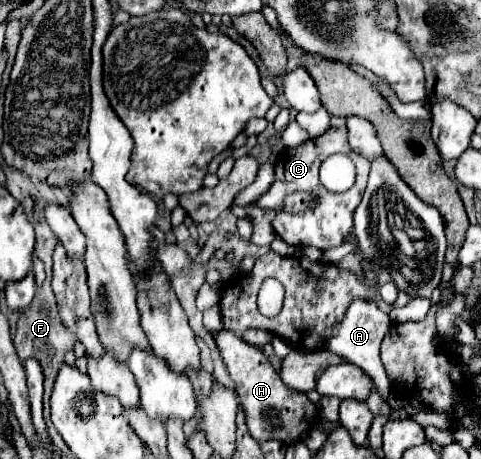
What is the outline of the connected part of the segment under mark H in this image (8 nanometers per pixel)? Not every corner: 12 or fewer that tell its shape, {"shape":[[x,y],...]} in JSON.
{"shape":[[215,341],[255,441],[301,441],[317,407],[259,347]]}

